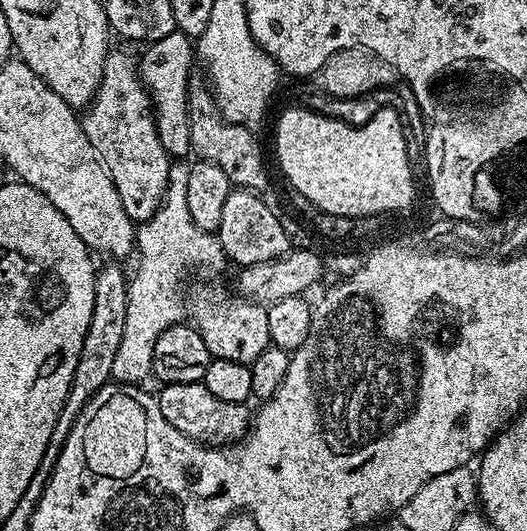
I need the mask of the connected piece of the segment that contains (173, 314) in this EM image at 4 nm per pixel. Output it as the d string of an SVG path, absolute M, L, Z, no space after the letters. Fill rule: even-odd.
M173 161L169 164L169 184L159 209L150 219L137 227L135 260L137 268L131 271L127 282L127 322L123 329L123 342L115 352L111 373L119 383L144 384L153 374L151 357L155 341L163 329L182 322L187 315L187 303L181 296L181 282L192 271L221 271L227 267L225 250L212 231L199 229L187 213L187 173L190 164Z

